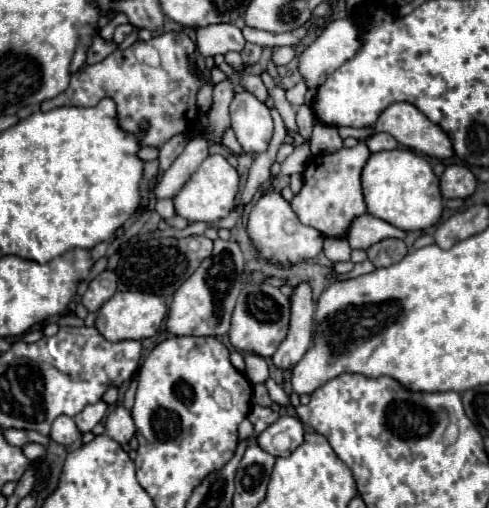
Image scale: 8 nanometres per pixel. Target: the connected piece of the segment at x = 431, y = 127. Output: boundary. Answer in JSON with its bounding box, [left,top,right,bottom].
[337,102,453,158]

